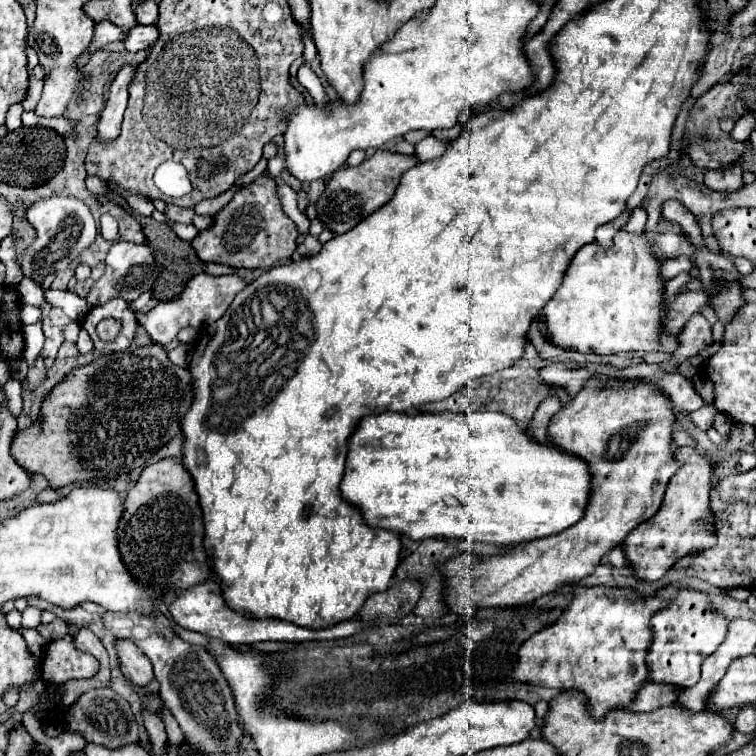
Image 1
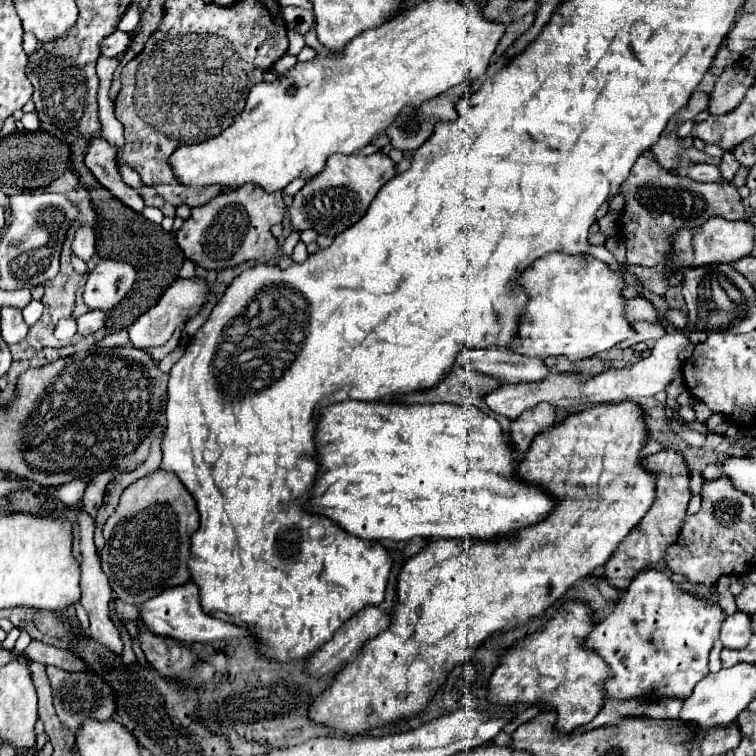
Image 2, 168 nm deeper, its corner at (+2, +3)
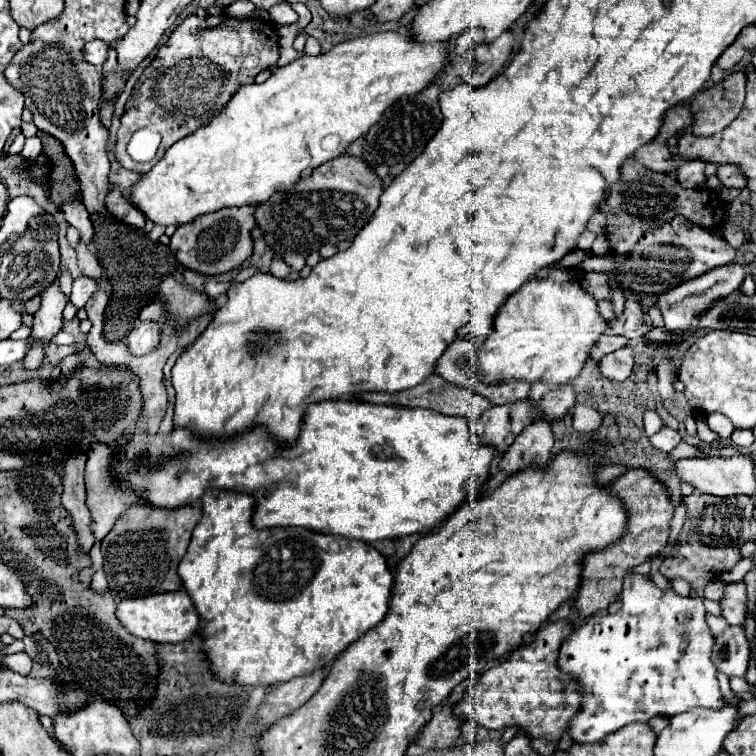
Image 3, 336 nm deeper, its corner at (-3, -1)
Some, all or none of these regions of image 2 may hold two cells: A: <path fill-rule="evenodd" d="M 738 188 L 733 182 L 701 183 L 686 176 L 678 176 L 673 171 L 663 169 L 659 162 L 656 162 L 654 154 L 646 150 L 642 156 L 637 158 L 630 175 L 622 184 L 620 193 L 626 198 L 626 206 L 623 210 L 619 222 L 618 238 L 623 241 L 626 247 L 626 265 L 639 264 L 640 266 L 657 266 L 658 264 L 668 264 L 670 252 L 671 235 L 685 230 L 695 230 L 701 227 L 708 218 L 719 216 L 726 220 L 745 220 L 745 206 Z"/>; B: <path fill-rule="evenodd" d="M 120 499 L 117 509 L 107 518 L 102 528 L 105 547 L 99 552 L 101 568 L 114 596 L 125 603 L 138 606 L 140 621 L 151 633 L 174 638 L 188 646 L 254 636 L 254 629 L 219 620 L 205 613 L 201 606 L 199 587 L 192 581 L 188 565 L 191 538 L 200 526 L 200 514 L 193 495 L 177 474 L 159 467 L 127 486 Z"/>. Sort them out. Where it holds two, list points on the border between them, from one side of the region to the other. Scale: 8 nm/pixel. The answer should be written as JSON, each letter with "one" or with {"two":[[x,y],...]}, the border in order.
{"A":"one","B":{"two":[[191,581],[189,580],[180,585],[164,589],[150,597],[139,607]]}}

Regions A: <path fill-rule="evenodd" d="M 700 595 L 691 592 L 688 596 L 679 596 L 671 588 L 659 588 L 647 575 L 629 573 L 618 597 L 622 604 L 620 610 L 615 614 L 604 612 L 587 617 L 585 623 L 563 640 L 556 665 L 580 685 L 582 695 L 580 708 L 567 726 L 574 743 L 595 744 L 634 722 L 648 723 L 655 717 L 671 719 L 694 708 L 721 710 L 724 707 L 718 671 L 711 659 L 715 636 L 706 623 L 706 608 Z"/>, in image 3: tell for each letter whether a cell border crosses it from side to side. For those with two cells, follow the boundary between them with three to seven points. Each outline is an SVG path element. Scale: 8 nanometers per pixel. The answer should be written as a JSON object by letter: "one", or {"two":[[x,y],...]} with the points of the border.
{"A":"one"}

